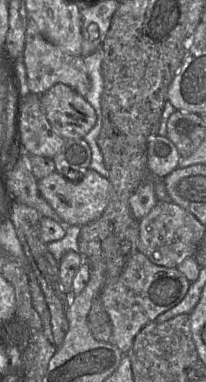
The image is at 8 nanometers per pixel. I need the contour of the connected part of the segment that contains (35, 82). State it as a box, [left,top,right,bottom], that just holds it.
[22,21,91,96]

